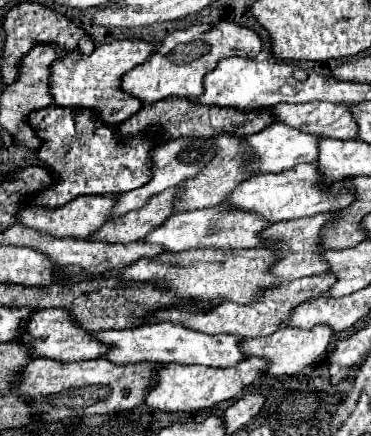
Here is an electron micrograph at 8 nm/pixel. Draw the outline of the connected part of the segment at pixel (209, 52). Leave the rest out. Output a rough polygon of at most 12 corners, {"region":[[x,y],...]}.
{"region":[[232,21],[174,31],[122,91],[144,105],[202,93],[206,71],[256,57],[258,33]]}

